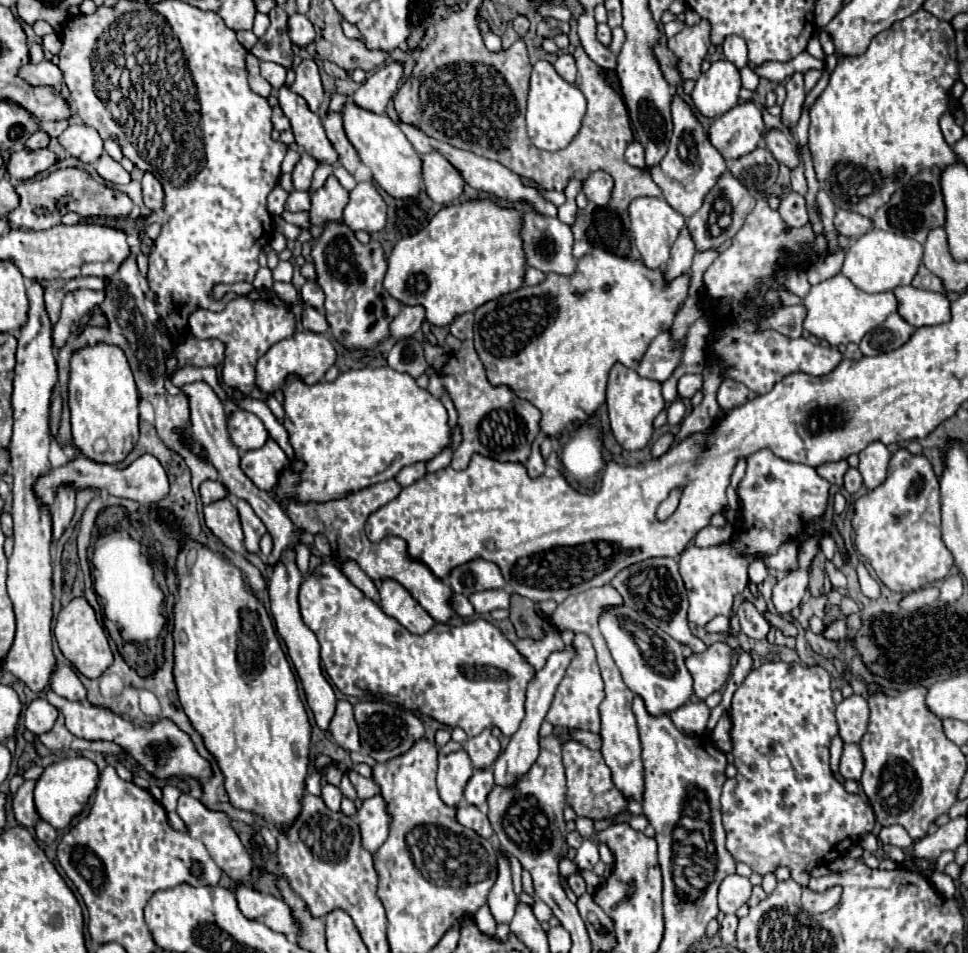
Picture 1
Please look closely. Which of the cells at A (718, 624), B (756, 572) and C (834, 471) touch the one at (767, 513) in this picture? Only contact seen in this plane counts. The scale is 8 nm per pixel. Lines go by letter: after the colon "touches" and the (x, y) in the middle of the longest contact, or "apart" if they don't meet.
A: touches (715, 616)
B: touches (747, 567)
C: touches (822, 477)

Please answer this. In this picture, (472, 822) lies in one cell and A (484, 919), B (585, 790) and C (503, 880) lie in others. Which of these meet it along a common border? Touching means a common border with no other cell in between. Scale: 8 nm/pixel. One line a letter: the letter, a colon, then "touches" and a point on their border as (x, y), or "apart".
A: apart
B: apart
C: apart

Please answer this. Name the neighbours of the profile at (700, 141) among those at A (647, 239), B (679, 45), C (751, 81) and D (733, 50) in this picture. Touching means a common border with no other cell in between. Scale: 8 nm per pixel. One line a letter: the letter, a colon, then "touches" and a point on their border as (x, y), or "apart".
A: touches (673, 208)
B: apart
C: apart
D: apart

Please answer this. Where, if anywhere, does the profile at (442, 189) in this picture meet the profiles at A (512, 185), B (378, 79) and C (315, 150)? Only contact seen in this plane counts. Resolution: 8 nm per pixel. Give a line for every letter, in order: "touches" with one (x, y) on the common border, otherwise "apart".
A: touches (447, 161)
B: apart
C: apart

